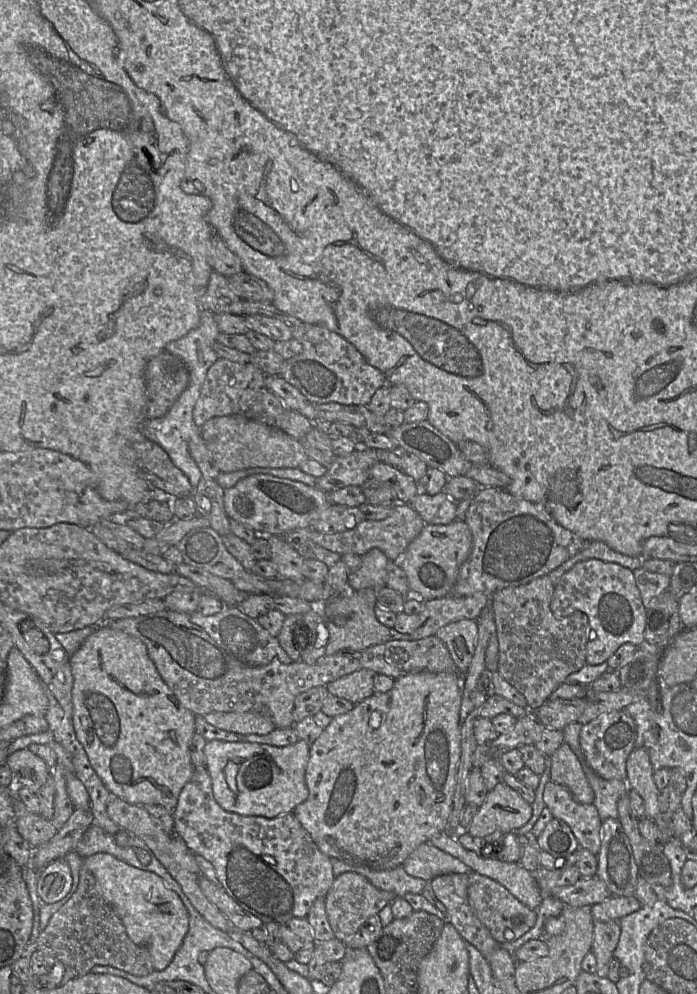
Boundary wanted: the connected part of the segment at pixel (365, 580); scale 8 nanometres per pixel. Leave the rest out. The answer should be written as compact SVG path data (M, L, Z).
M377 548L361 556L360 567L348 575L348 590L380 589L386 586L388 558Z

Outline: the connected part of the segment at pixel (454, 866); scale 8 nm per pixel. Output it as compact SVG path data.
M431 843L420 844L403 862L402 867L408 875L427 882L441 875L469 874L471 871L462 861Z

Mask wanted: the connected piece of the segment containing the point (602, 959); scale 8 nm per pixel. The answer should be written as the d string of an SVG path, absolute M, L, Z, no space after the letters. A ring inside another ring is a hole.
M595 921L592 943L592 952L595 955L597 966L596 974L607 977L609 962L620 938L621 928L619 921Z

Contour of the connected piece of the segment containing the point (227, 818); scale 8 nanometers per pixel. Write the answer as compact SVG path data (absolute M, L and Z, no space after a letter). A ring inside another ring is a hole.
M206 766L194 768L191 779L180 793L173 819L176 836L181 837L195 855L201 855L212 863L227 894L263 924L283 924L294 917L306 918L314 901L326 896L336 878L330 857L321 852L293 813L268 819L243 816L220 807L214 798L212 780Z

